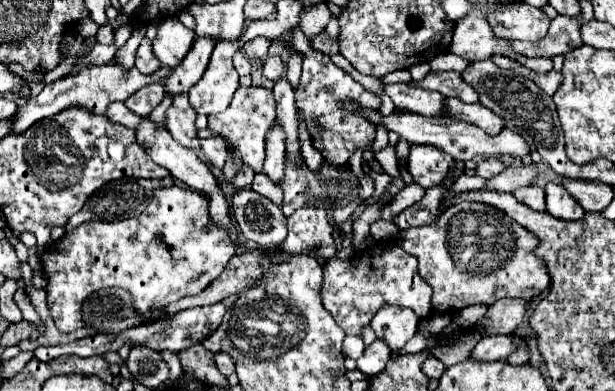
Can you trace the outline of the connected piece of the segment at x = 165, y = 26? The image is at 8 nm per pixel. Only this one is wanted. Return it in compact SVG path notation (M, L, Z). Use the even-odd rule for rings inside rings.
M178 18L164 20L152 42L154 54L164 66L178 66L194 44L194 30L186 28Z

